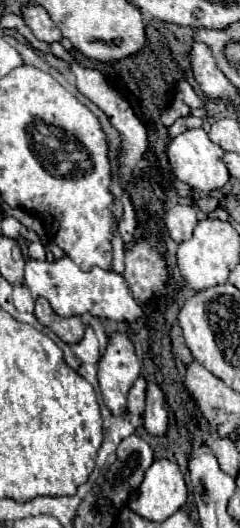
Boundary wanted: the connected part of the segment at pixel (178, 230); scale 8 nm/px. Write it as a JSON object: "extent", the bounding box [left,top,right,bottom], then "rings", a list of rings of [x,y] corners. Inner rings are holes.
{"extent":[165,204,199,242],"rings":[[[175,204],[167,212],[165,226],[169,230],[169,236],[175,242],[185,242],[185,240],[191,238],[197,222],[199,222],[199,214],[197,214],[197,210],[193,206],[189,206],[189,204]]]}

